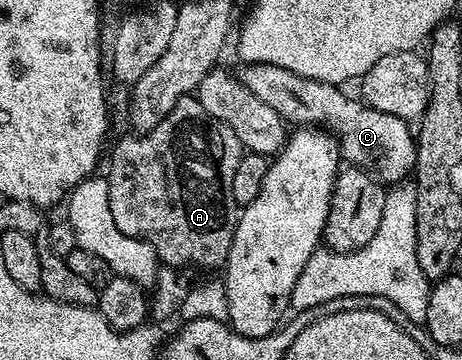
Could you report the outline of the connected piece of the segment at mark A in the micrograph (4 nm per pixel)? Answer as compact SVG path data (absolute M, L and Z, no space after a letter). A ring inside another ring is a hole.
M198 97L177 100L173 112L152 130L131 132L120 137L111 150L111 167L105 171L109 184L109 212L125 236L140 238L155 249L164 267L180 272L215 270L224 265L231 251L241 207L233 198L233 174L244 156L242 144L233 136L233 128L221 124L205 108Z

